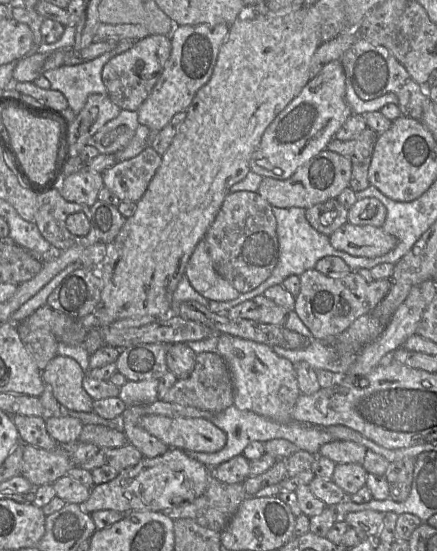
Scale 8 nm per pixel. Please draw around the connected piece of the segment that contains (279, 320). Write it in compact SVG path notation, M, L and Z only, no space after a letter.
M258 295L252 299L231 308L227 315L231 319L250 319L259 323L283 326L287 312L264 295Z

